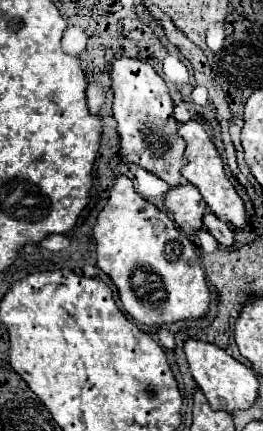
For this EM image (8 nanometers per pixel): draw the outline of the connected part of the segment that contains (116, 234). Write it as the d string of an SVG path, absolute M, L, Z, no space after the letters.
M127 177L115 179L111 197L109 197L105 209L97 217L93 235L97 241L97 267L105 275L109 275L109 279L115 283L121 305L137 323L161 329L161 327L167 327L177 321L201 319L207 315L209 303L211 303L211 291L207 287L205 271L201 269L201 265L197 261L197 247L175 225L175 221L167 213L159 211L153 203L145 201L139 193L135 193L131 179L127 179Z

